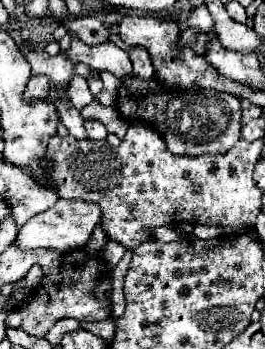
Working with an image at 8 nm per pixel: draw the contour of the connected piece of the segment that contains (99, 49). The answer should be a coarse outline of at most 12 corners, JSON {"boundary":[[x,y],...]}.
{"boundary":[[76,36],[66,50],[74,62],[132,76],[128,52],[114,42],[88,46]]}

